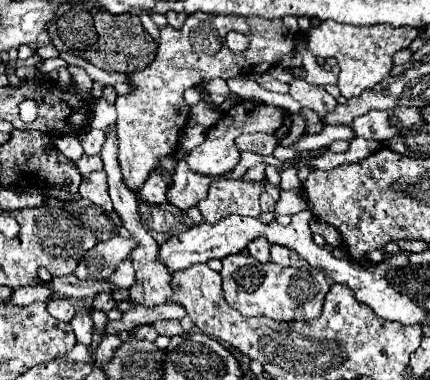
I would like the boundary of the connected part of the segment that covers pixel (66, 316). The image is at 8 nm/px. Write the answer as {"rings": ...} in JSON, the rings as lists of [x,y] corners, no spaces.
{"rings":[[[52,298],[48,304],[46,304],[46,308],[48,308],[48,312],[50,312],[50,316],[54,316],[56,320],[62,320],[62,322],[70,322],[70,318],[72,318],[72,314],[74,314],[74,306],[70,304],[70,300],[66,300],[66,298]]]}

